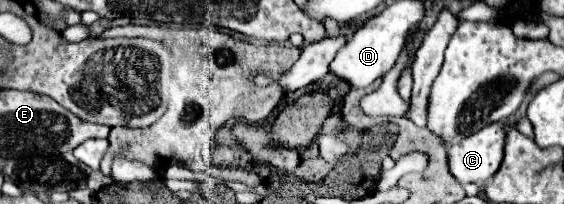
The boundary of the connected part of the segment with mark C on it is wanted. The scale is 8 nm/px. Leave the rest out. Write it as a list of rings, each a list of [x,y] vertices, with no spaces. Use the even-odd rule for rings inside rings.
[[[489,124],[449,148],[449,172],[461,182],[485,184],[501,166],[507,124]]]

